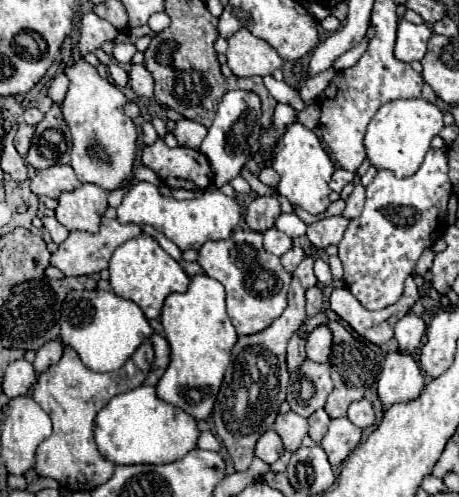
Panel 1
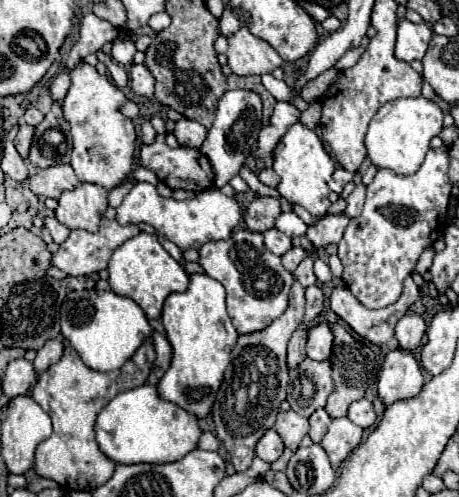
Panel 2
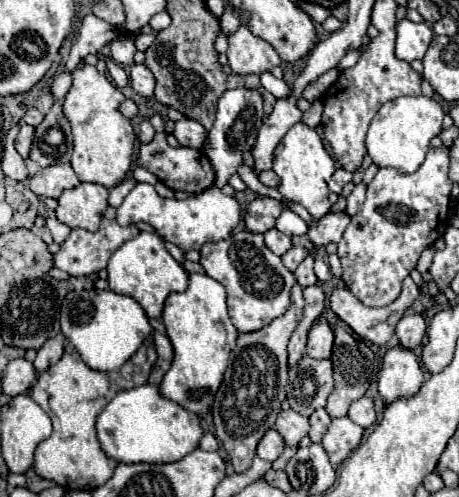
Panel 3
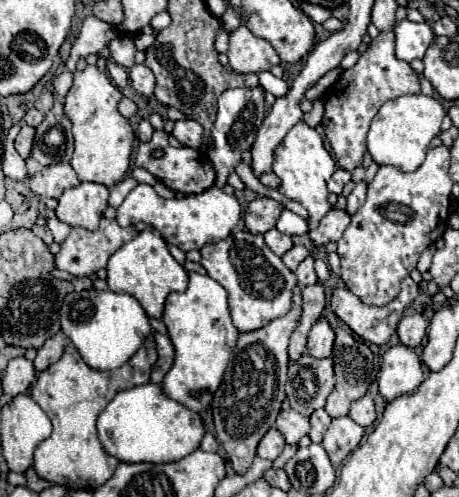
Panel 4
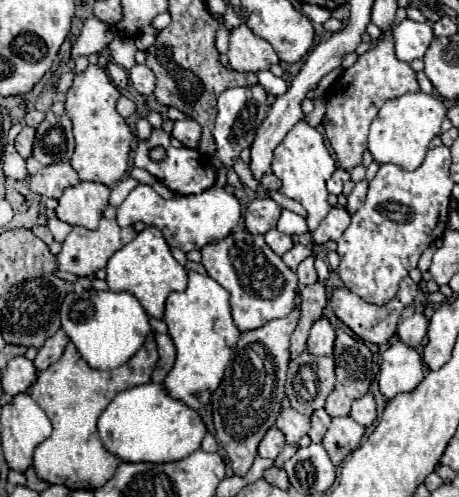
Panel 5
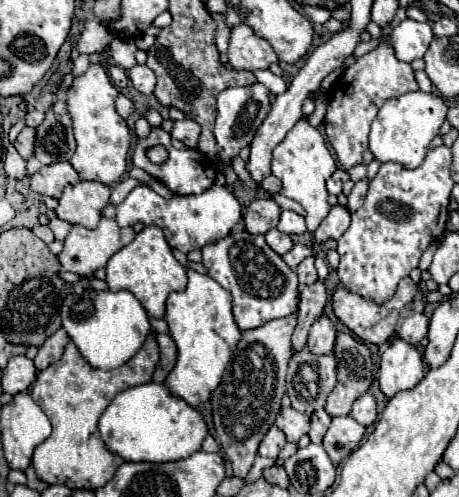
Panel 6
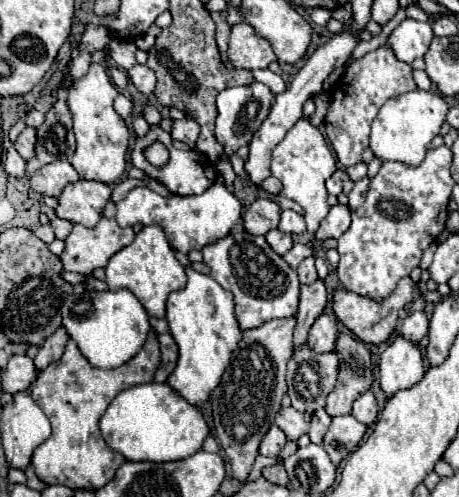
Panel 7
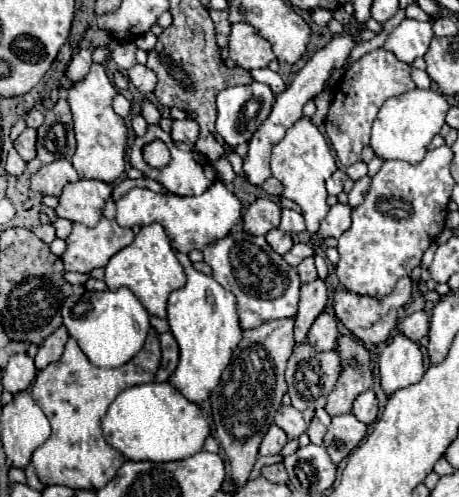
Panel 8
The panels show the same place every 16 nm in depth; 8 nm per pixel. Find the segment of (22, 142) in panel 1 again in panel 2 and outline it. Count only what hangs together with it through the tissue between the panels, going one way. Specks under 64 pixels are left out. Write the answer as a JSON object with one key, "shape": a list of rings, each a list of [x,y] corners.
{"shape":[[[20,122],[18,128],[20,128],[20,130],[18,130],[18,134],[16,134],[14,146],[16,146],[18,154],[20,154],[22,158],[26,158],[26,156],[28,156],[28,150],[30,150],[30,144],[32,144],[32,136],[34,136],[34,126]]]}

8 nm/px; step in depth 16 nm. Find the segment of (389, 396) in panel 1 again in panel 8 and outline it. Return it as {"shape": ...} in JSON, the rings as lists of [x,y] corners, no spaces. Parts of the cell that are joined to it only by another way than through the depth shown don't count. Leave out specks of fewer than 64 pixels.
{"shape":[[[396,334],[380,354],[380,384],[390,396],[400,388],[416,384],[424,376],[424,360],[416,342]]]}

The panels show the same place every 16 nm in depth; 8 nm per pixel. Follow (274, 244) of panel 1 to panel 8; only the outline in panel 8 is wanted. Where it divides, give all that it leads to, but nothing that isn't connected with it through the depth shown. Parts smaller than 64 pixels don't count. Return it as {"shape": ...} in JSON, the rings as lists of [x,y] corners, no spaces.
{"shape":[[[272,230],[266,234],[266,242],[282,256],[286,254],[290,248],[292,248],[292,236],[288,232],[282,232],[282,230]]]}

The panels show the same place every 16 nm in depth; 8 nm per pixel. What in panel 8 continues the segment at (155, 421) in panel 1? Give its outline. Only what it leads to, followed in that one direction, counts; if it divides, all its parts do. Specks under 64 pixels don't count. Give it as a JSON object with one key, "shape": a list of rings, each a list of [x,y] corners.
{"shape":[[[150,382],[126,388],[116,396],[102,418],[102,434],[126,460],[172,462],[200,452],[204,440],[210,436],[210,426],[202,410],[180,396],[168,382]]]}

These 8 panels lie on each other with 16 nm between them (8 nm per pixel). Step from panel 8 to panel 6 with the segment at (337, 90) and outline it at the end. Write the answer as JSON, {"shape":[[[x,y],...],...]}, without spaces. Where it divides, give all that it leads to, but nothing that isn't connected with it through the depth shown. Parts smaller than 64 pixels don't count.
{"shape":[[[386,36],[386,40],[380,42],[372,52],[366,52],[350,68],[344,70],[338,82],[332,84],[332,88],[328,90],[328,112],[324,116],[326,136],[342,168],[348,170],[362,162],[362,152],[368,148],[370,124],[376,118],[380,106],[390,98],[396,98],[396,96],[402,96],[404,92],[414,92],[414,90],[418,90],[414,70],[410,64],[400,62],[394,56],[390,36]]]}

